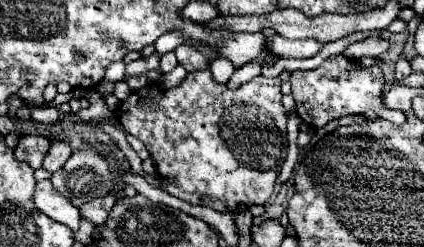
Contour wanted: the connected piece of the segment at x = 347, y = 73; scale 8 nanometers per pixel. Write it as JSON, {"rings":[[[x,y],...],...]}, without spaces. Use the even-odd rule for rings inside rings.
{"rings":[[[344,56],[328,58],[324,64],[320,64],[314,70],[304,72],[292,72],[290,78],[292,84],[292,96],[296,100],[296,114],[310,126],[322,128],[334,118],[342,118],[348,114],[362,114],[366,120],[390,120],[394,124],[404,124],[406,116],[400,110],[386,108],[382,104],[382,92],[384,92],[384,76],[380,66],[370,68],[354,68],[354,62]]]}

